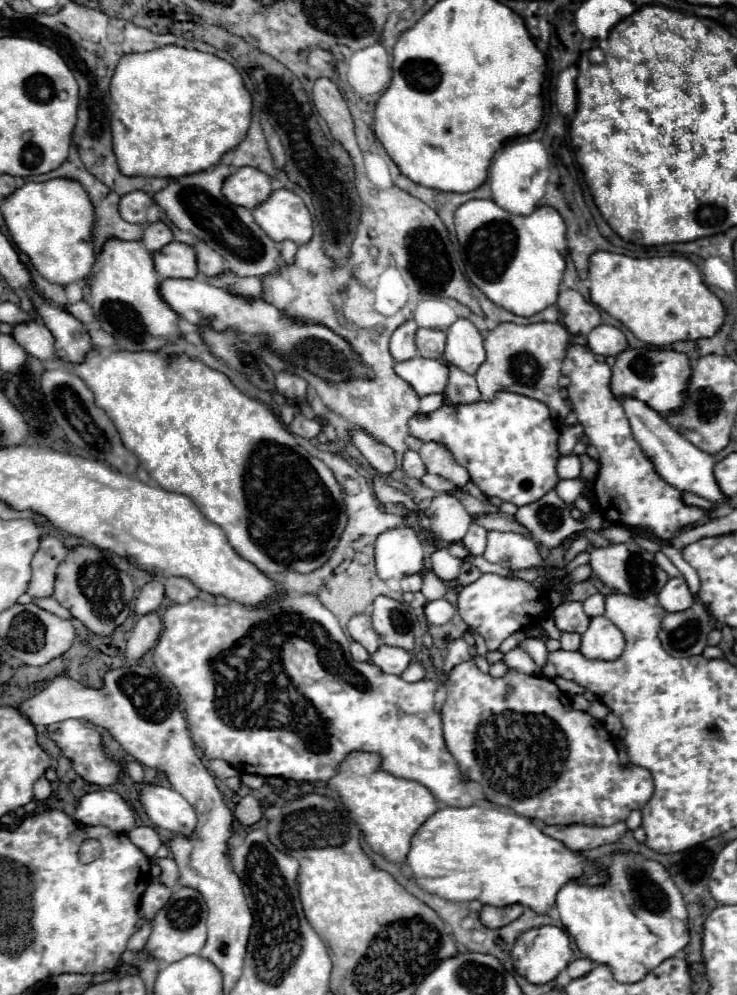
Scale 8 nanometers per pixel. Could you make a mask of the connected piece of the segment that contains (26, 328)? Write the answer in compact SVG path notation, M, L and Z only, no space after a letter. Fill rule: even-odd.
M25 322L17 324L13 338L35 358L39 360L59 360L55 356L55 338L43 322Z

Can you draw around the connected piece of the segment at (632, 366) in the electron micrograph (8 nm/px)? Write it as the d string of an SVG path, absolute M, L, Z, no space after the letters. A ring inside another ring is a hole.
M627 348L619 352L611 370L611 392L617 398L635 396L653 408L661 418L667 418L671 412L679 412L679 404L683 404L683 388L687 388L687 380L691 378L691 360L687 354L675 350Z

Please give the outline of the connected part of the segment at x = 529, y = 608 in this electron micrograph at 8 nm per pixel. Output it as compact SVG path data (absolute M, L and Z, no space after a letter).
M483 574L477 582L461 588L457 610L465 624L475 628L485 638L487 648L497 650L499 644L513 632L541 624L549 616L551 604L549 596L537 590L533 582L525 582L521 578L503 578L497 574Z

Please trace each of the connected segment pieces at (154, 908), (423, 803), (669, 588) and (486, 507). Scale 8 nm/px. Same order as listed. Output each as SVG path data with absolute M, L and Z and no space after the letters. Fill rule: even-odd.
M153 882L147 886L147 890L141 898L141 912L147 922L151 922L155 918L155 912L159 912L159 908L163 908L167 904L167 900L171 898L171 892L173 890L163 886L161 882Z
M349 752L339 764L337 774L327 782L327 786L349 810L371 850L399 866L405 864L411 836L415 834L419 824L423 824L439 810L437 800L423 784L397 778L381 770L381 758L373 752Z
M681 576L669 578L669 582L661 588L657 598L659 598L659 606L665 612L681 612L681 610L687 610L695 602L693 594L687 588L685 578L681 578Z
M455 490L453 494L463 502L465 510L467 510L473 518L475 518L475 516L481 516L481 514L493 514L493 512L499 512L499 508L497 508L495 504L483 502L483 500L479 500L479 498L473 498L471 494L467 494L467 492L463 492L463 490Z

